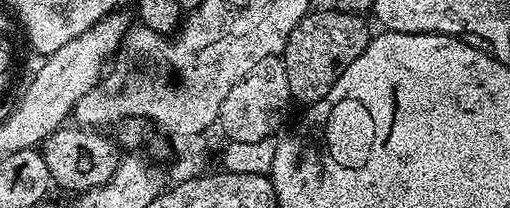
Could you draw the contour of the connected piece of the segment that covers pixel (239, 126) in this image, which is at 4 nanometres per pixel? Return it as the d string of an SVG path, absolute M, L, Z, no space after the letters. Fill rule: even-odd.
M272 55L263 57L223 101L219 127L225 130L225 139L234 143L250 143L272 139L289 115L289 103L294 102L291 85L287 85L287 69L284 58Z

